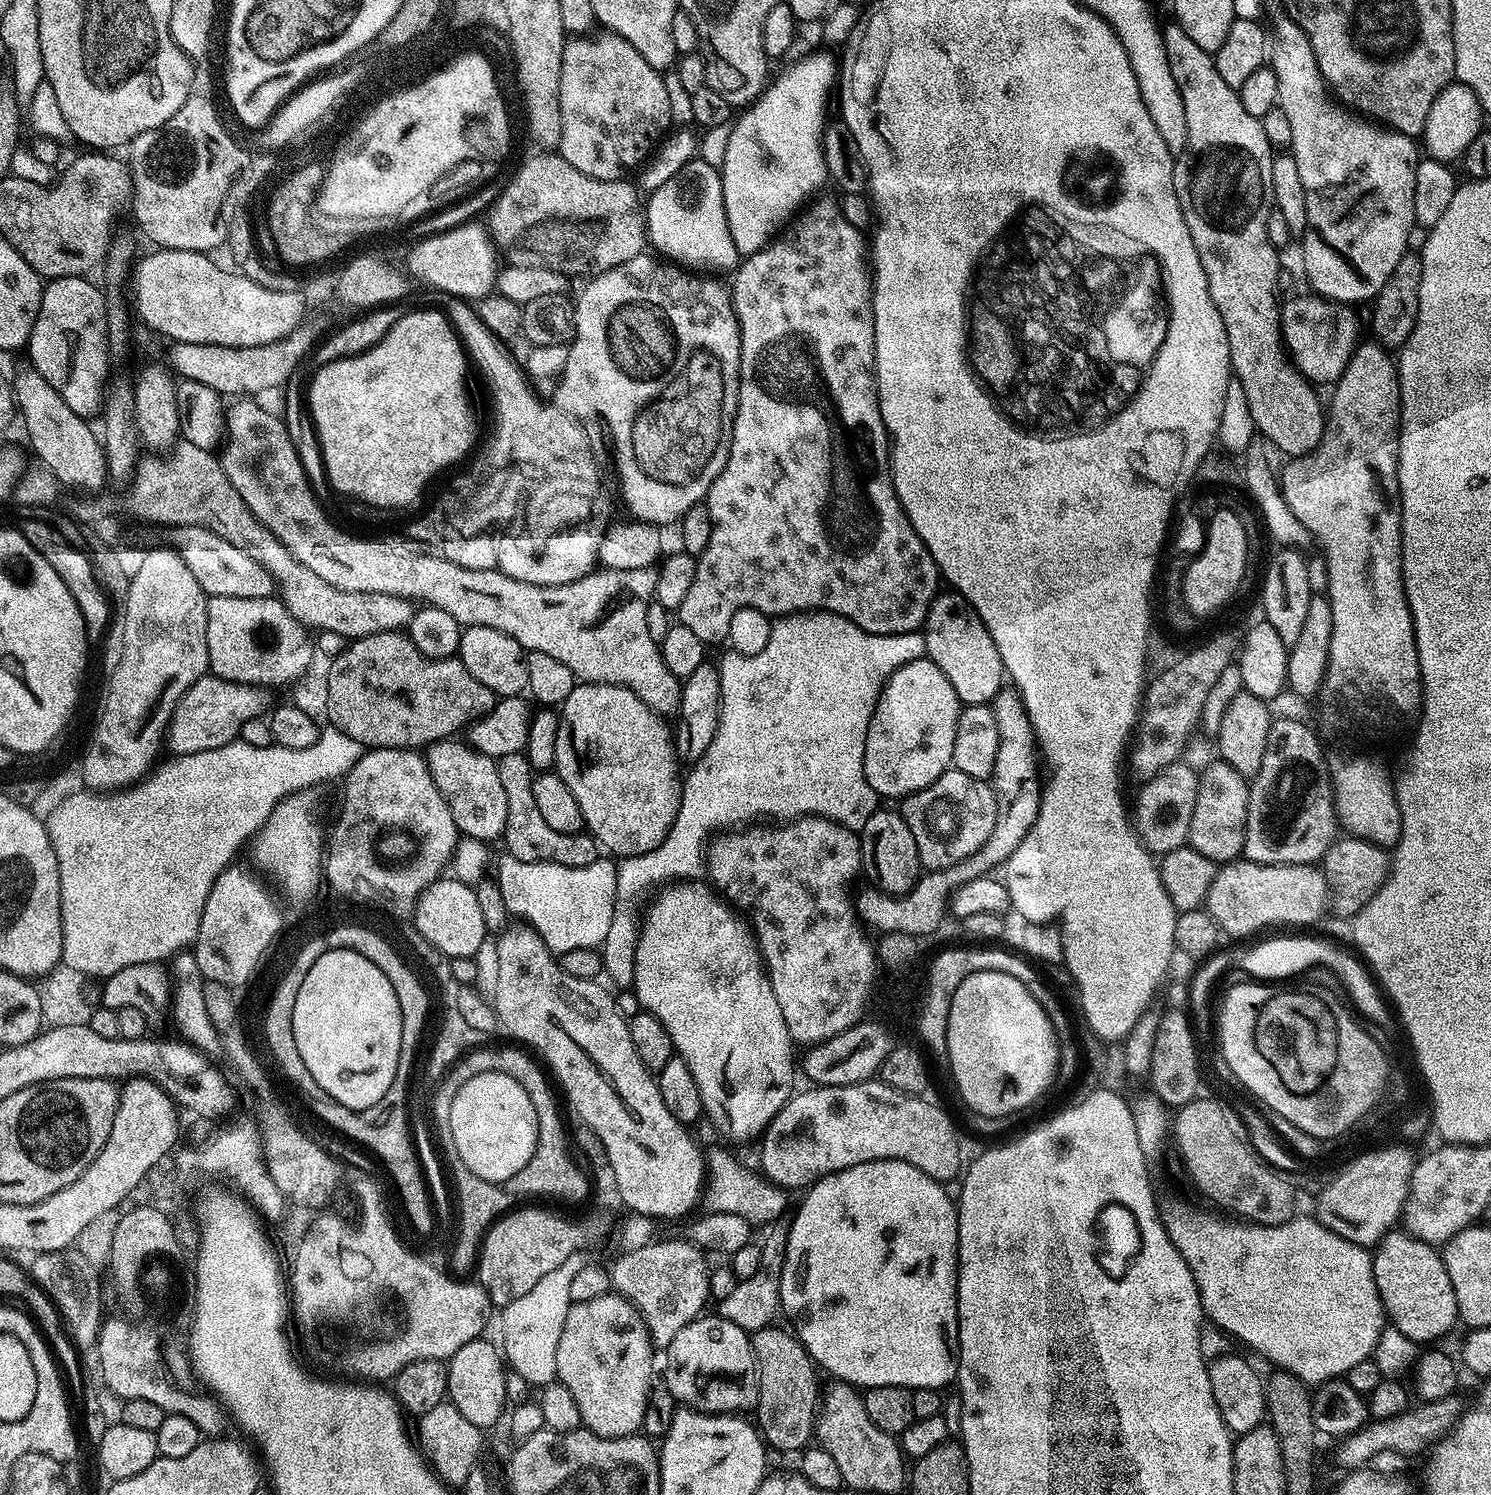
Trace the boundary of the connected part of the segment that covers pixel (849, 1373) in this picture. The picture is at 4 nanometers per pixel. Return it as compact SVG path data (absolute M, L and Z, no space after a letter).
M871 1160L870 1162L862 1162L858 1166L850 1166L846 1170L838 1170L829 1176L823 1176L821 1180L816 1181L803 1193L804 1201L800 1204L796 1216L791 1217L792 1225L790 1226L790 1234L788 1235L788 1245L786 1246L786 1262L782 1270L782 1282L780 1283L780 1306L783 1315L788 1315L792 1319L791 1327L794 1329L794 1335L800 1341L800 1345L808 1351L808 1355L821 1369L824 1368L829 1372L829 1377L837 1380L843 1380L845 1384L859 1386L861 1389L867 1390L874 1386L902 1386L903 1388L935 1388L944 1390L948 1383L955 1381L958 1376L958 1353L960 1350L960 1339L958 1338L958 1330L960 1329L960 1319L958 1318L958 1306L956 1305L956 1269L958 1267L958 1218L956 1217L958 1208L953 1200L946 1198L946 1190L943 1183L934 1178L930 1178L926 1174L922 1174L922 1170L918 1170L918 1166L910 1166L910 1162L902 1162L901 1160Z

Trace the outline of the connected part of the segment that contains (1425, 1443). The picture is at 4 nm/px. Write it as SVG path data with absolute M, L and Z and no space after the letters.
M1453 1394L1441 1400L1426 1400L1417 1403L1411 1410L1398 1414L1394 1418L1372 1420L1356 1432L1349 1433L1339 1441L1336 1448L1336 1460L1344 1470L1360 1470L1383 1452L1397 1452L1400 1456L1416 1456L1427 1453L1432 1445L1451 1431L1456 1421L1465 1411L1466 1404Z

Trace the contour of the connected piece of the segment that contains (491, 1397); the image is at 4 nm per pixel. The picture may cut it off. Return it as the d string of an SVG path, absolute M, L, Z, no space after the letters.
M477 1338L466 1342L462 1350L458 1350L447 1361L448 1365L448 1395L447 1399L468 1421L474 1422L481 1430L489 1430L501 1420L506 1412L506 1364L502 1352L485 1338Z

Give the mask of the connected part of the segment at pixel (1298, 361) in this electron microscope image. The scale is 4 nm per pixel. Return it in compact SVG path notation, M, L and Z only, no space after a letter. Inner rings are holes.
M1315 294L1307 295L1283 301L1280 310L1280 332L1284 336L1284 347L1297 370L1313 385L1331 385L1340 379L1340 375L1346 370L1350 358L1361 343L1360 320L1356 317L1357 309L1351 304L1339 304L1336 300L1326 300L1323 296Z

